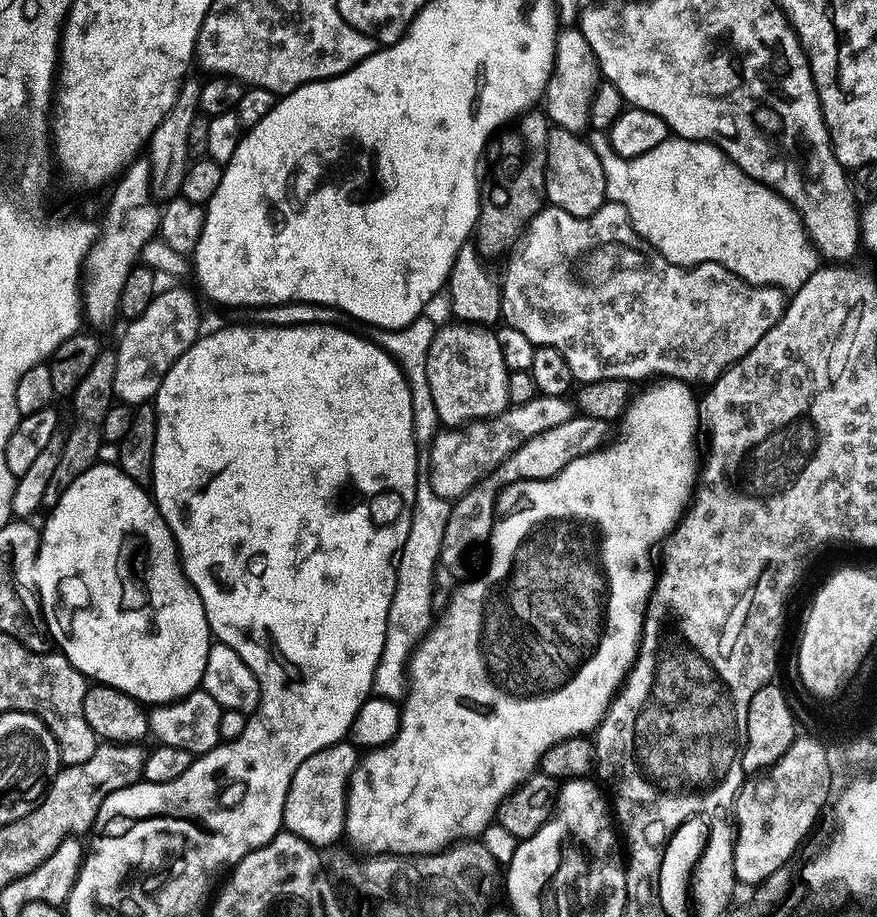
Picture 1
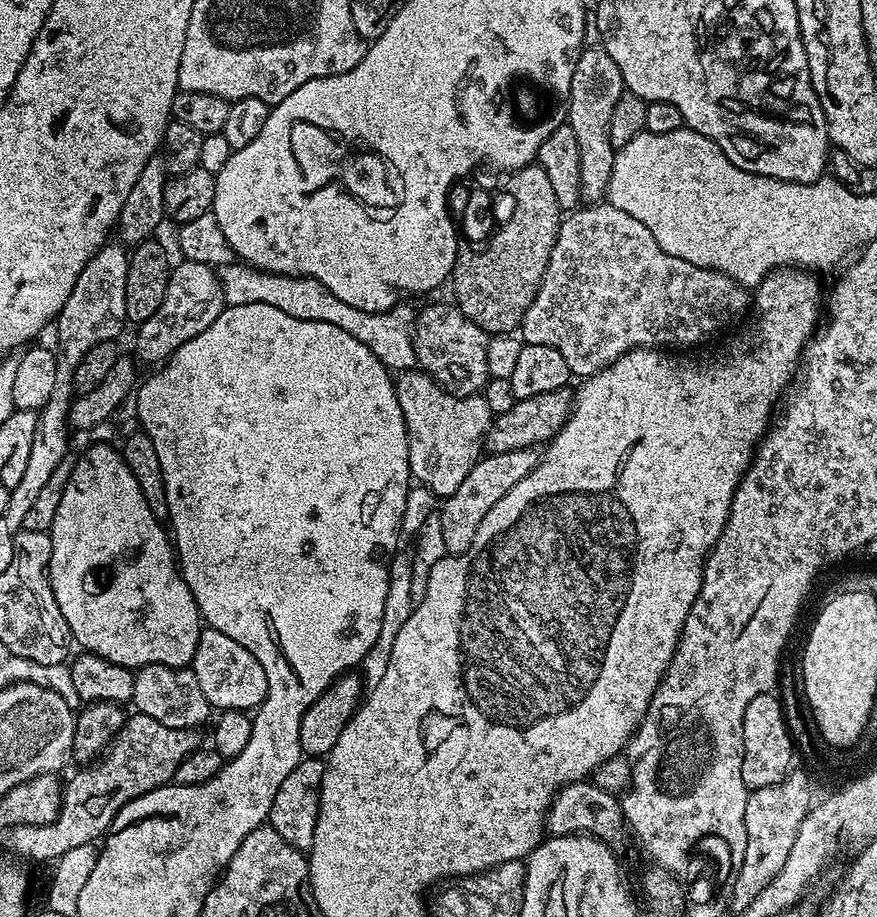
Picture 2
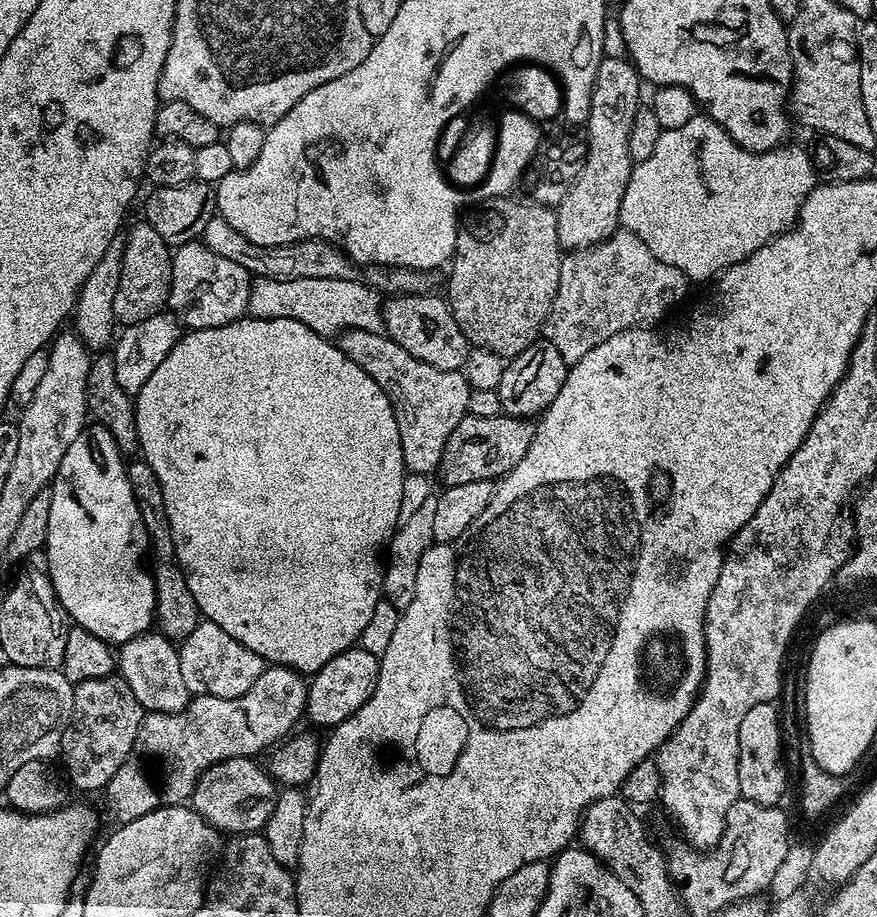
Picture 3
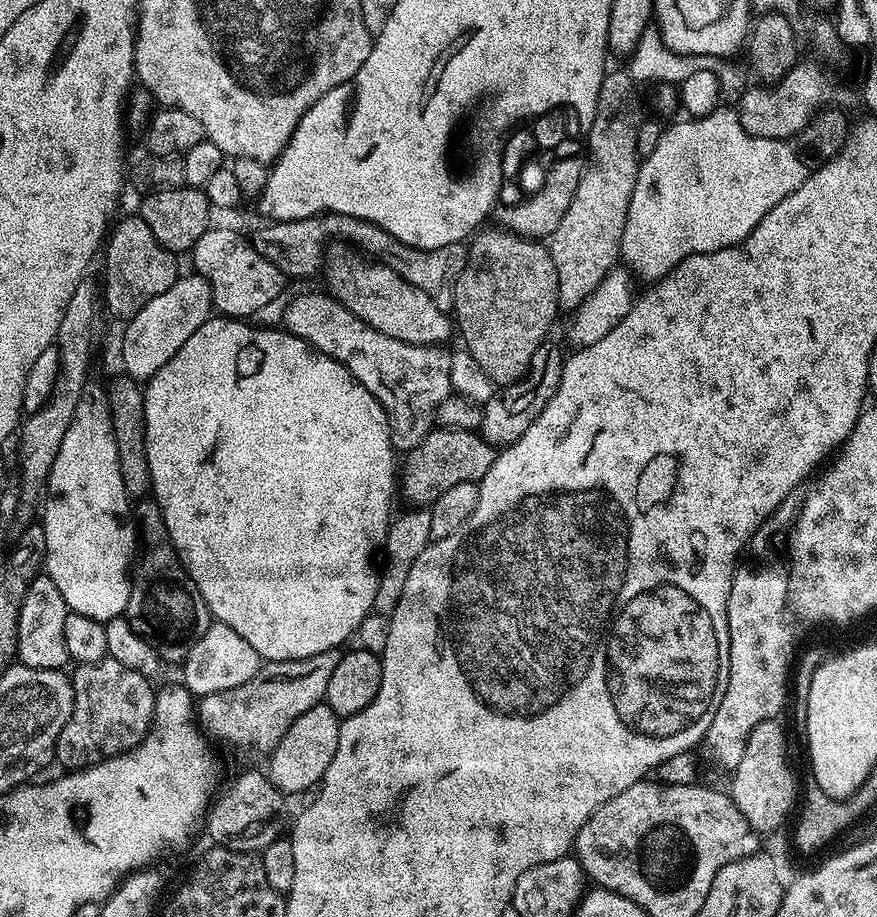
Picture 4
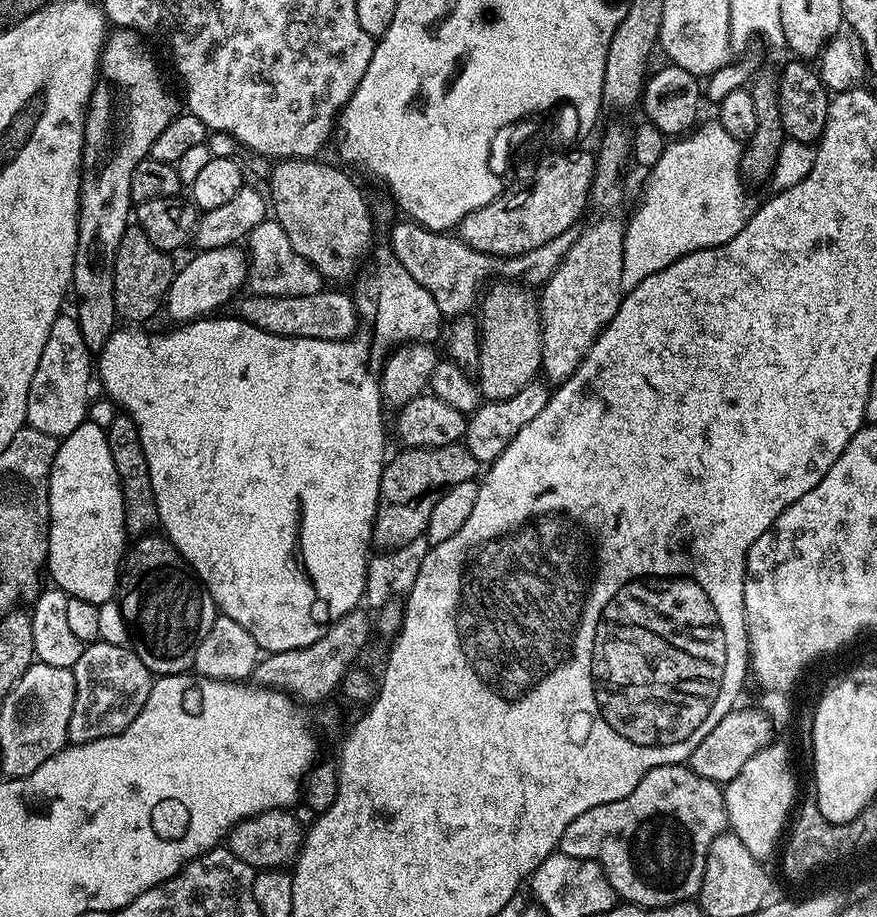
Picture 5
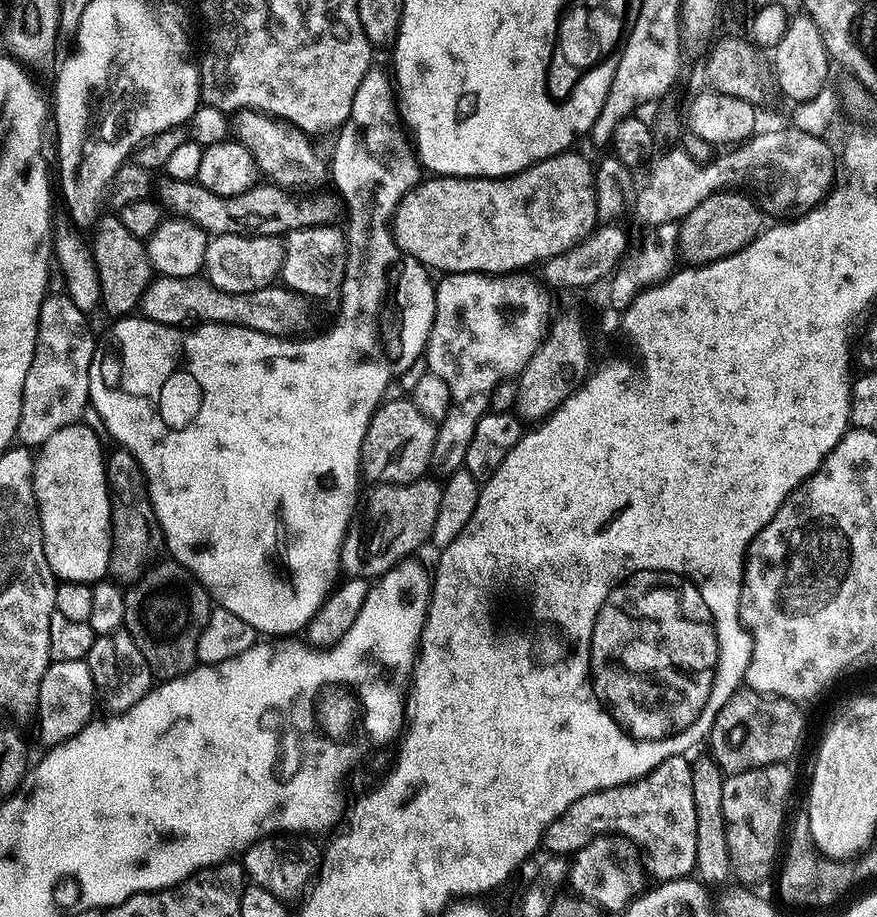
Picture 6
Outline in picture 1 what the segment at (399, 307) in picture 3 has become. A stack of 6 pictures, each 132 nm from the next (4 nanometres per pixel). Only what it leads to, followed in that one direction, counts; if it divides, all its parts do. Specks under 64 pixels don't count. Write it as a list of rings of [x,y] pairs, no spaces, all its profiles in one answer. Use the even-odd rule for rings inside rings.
[[[451,322],[437,327],[426,358],[426,378],[444,426],[463,426],[503,412],[508,403],[508,374],[495,331],[478,324]]]

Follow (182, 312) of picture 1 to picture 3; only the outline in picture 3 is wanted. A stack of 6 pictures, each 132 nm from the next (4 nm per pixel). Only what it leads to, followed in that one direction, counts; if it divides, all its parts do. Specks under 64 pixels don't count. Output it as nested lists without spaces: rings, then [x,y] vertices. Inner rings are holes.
[[[200,240],[179,245],[172,252],[172,285],[167,307],[188,308],[182,315],[185,329],[221,328],[230,322],[241,319],[248,312],[248,299],[252,293],[254,277],[238,262],[214,254]]]

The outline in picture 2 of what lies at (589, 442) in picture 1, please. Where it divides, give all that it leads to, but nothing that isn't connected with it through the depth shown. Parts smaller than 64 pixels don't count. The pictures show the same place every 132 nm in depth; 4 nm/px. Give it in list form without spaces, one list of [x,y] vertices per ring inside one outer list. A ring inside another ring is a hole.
[[[519,448],[509,452],[494,452],[476,461],[476,465],[462,478],[462,486],[454,490],[439,505],[438,513],[441,518],[442,535],[445,550],[448,554],[457,556],[470,550],[470,542],[474,542],[474,534],[478,534],[478,526],[482,526],[482,518],[490,514],[490,510],[511,488],[518,486],[530,470],[534,470],[538,463],[538,456],[531,448]]]

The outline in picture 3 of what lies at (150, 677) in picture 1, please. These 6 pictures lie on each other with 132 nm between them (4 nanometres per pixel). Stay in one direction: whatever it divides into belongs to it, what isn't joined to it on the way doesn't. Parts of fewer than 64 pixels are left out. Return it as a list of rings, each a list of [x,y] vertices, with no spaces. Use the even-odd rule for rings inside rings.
[[[93,423],[85,427],[83,432],[70,442],[70,450],[62,454],[62,462],[58,466],[56,476],[51,482],[52,497],[50,498],[50,530],[48,531],[48,542],[46,553],[48,552],[48,568],[46,574],[52,579],[52,585],[56,591],[56,596],[60,599],[60,606],[64,609],[69,621],[77,628],[90,630],[97,638],[102,638],[107,644],[119,646],[130,642],[136,636],[142,636],[153,627],[156,619],[156,583],[152,580],[152,572],[144,569],[144,564],[140,559],[144,556],[144,547],[147,549],[150,544],[148,529],[142,522],[142,514],[138,510],[138,502],[134,498],[132,484],[128,481],[128,469],[125,457],[120,448],[114,442],[112,432],[106,430],[101,424]]]

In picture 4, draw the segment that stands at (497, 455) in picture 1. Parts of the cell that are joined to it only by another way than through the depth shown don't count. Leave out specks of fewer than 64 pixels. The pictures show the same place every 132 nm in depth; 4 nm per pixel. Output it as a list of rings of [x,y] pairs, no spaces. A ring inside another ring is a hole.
[[[327,291],[308,292],[305,296],[289,299],[282,324],[292,336],[302,338],[322,354],[346,365],[350,374],[374,394],[388,416],[392,446],[397,453],[413,452],[426,439],[437,423],[442,402],[453,395],[450,355],[443,347],[390,338],[374,330],[374,326],[366,326],[362,318],[350,314],[350,310]]]

